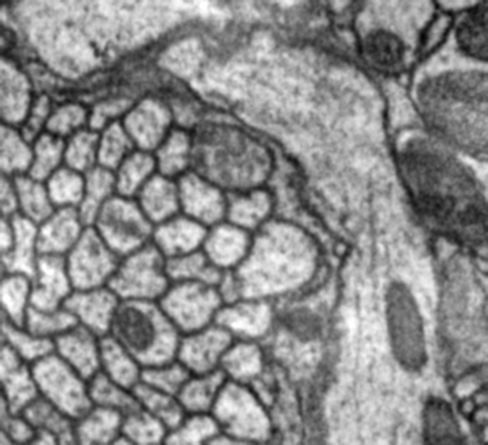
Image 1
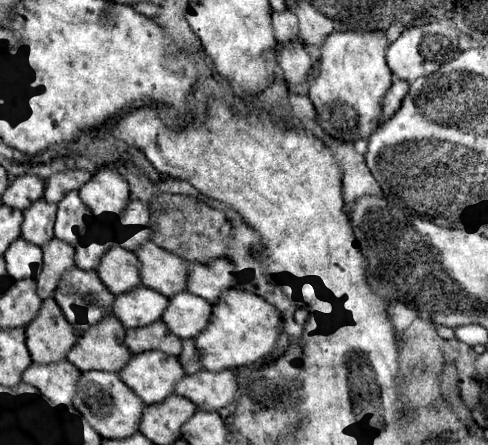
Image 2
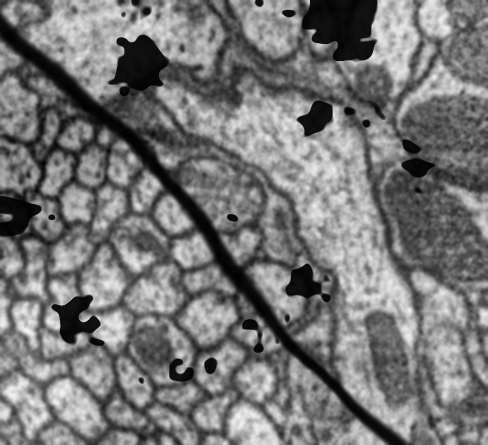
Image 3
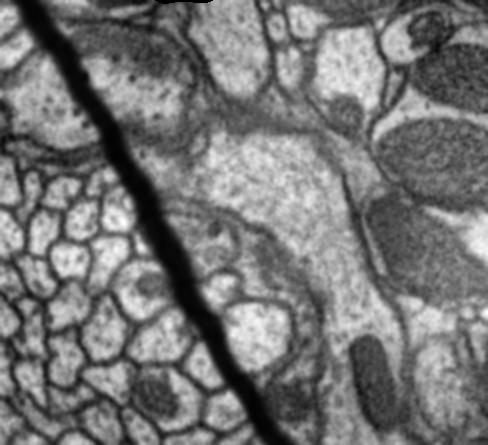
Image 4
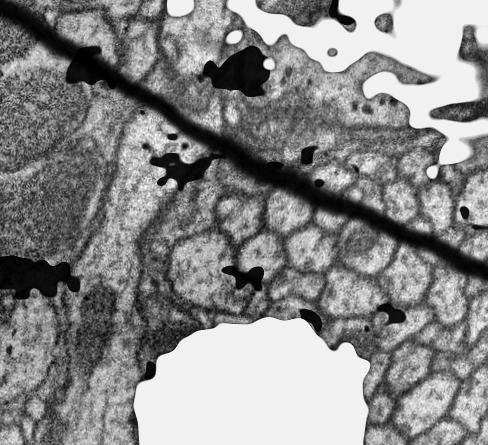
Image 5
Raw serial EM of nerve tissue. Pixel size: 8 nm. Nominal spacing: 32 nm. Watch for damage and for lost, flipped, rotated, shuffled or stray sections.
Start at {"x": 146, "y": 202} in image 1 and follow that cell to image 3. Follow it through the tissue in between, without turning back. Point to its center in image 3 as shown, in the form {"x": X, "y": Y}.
{"x": 175, "y": 214}

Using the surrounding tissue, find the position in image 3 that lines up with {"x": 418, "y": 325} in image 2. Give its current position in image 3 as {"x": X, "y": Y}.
{"x": 442, "y": 291}

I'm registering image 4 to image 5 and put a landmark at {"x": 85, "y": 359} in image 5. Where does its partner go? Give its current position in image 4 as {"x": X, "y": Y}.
{"x": 382, "y": 411}

